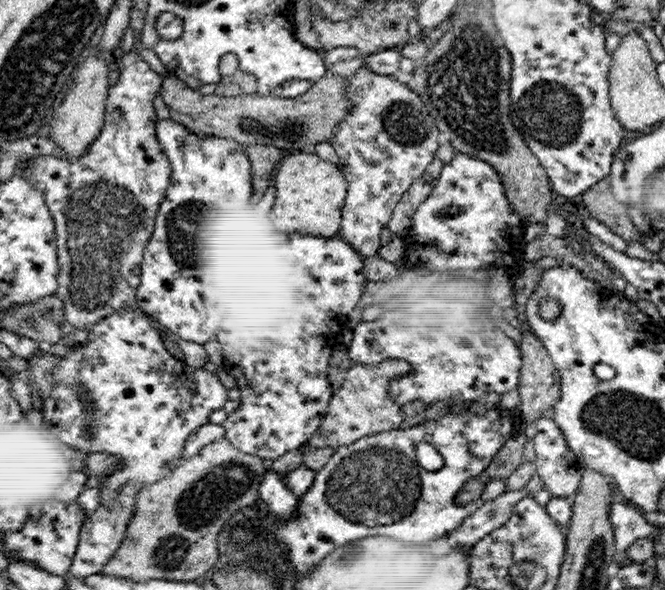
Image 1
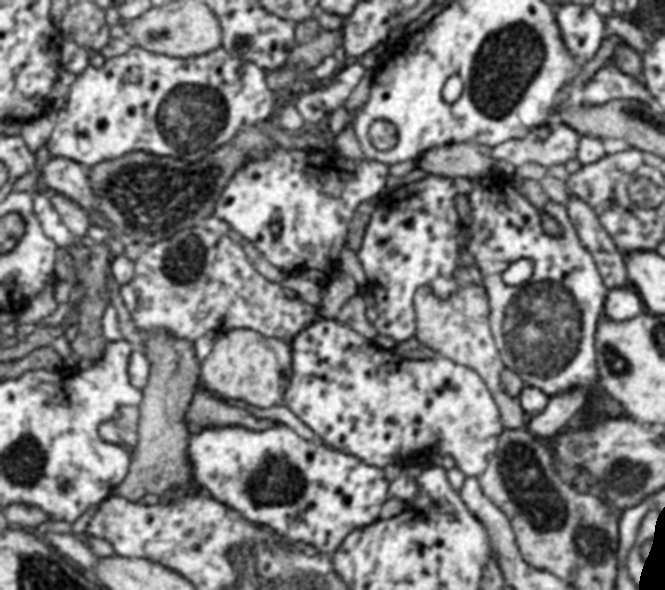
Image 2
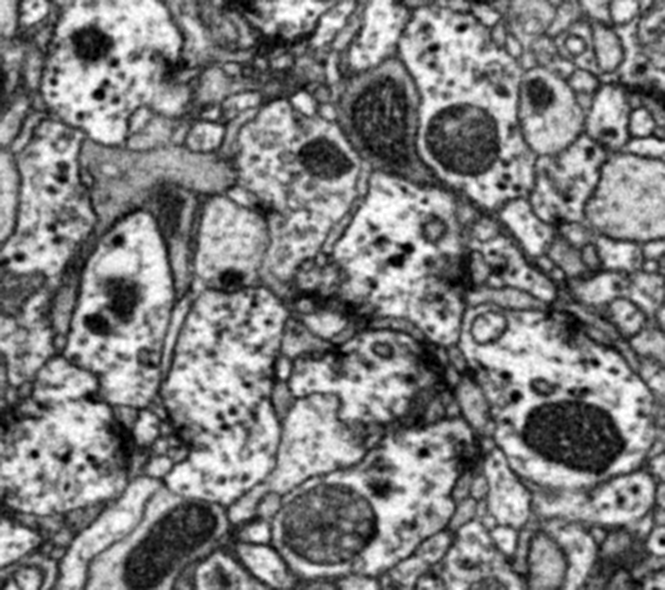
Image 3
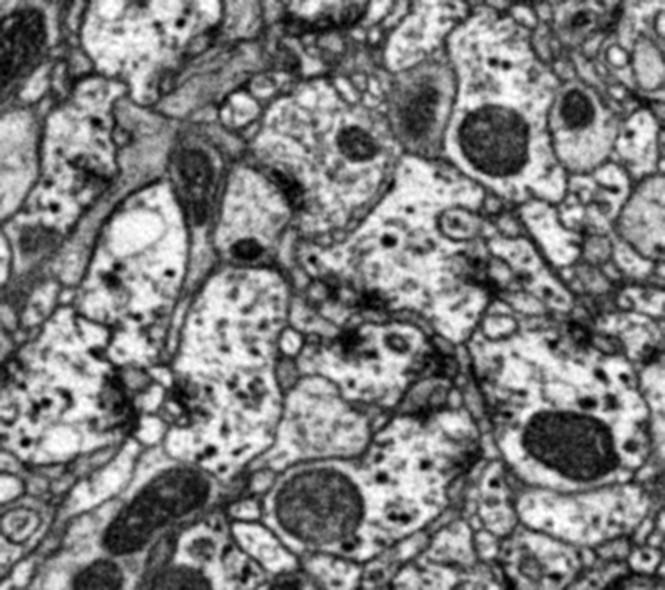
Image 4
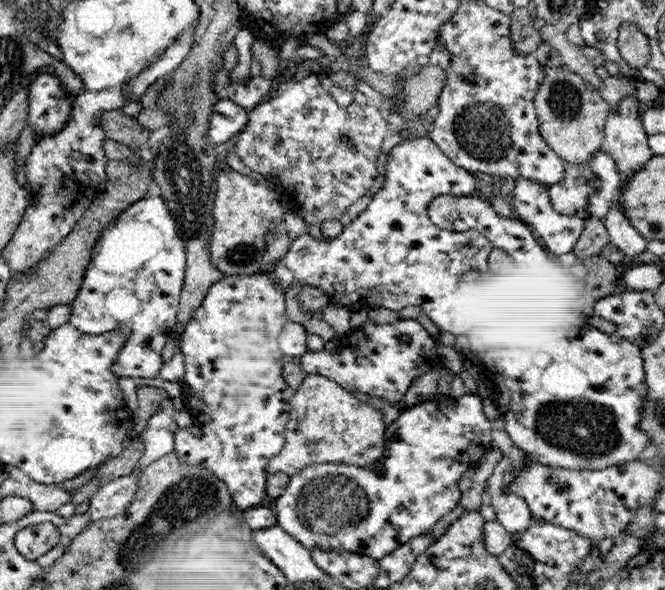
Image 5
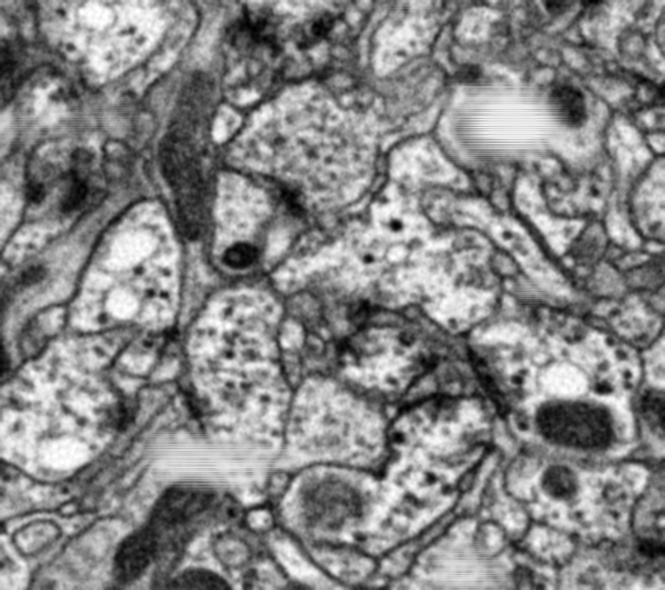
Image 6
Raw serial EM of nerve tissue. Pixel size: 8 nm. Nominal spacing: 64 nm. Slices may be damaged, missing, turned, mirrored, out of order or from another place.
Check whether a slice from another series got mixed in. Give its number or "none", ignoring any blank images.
none

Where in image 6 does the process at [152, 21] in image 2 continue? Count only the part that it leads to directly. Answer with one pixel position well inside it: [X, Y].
[575, 125]

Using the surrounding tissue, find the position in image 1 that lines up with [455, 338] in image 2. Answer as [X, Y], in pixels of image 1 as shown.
[355, 400]

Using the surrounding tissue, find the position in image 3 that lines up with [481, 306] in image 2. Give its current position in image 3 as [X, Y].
[337, 460]

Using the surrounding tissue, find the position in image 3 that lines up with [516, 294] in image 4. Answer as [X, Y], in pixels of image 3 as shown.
[501, 290]

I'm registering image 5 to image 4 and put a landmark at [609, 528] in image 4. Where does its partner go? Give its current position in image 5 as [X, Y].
[623, 510]

